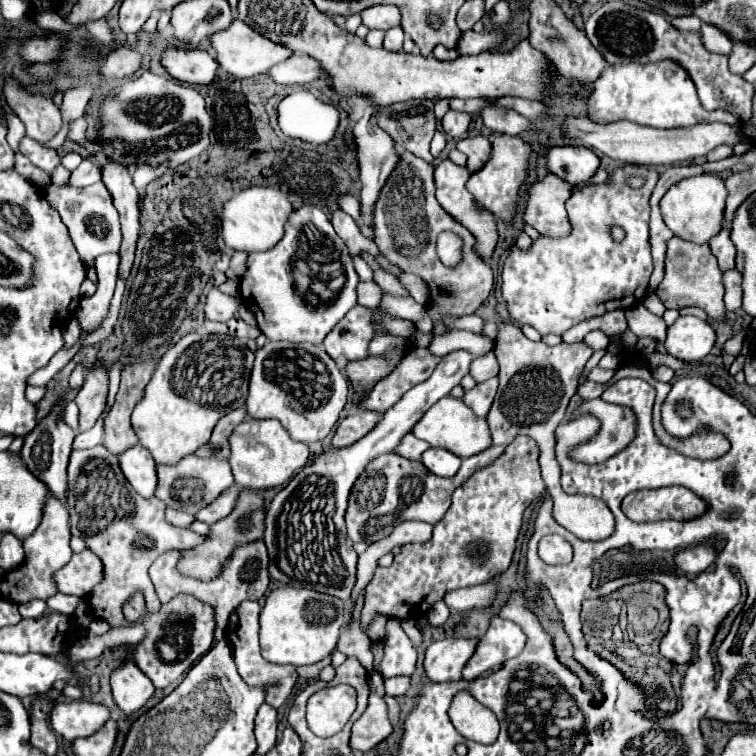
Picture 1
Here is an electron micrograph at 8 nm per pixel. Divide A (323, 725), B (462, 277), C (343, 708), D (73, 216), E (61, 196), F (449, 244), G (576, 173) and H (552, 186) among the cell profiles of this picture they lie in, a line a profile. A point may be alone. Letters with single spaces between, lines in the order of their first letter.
A C
B
D E
F
G
H

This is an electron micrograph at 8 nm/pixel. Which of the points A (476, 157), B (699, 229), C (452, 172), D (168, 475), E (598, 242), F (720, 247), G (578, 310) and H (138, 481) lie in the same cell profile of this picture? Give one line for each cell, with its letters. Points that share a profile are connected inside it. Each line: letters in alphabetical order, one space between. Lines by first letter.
A
B
C
D
E G
F
H

